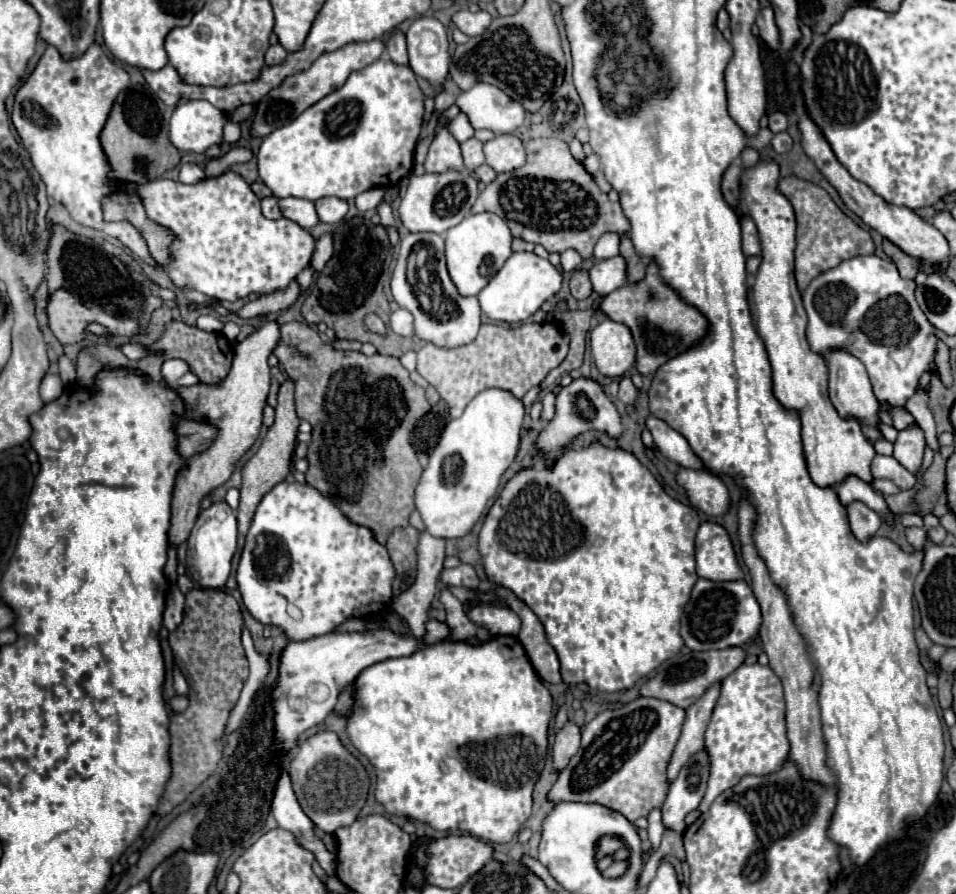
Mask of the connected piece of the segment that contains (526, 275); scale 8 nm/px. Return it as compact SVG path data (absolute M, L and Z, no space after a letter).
M513 252L503 268L477 294L477 298L485 316L489 316L491 320L515 324L527 320L533 312L537 312L545 300L559 292L559 288L561 274L549 260L539 258L533 252Z

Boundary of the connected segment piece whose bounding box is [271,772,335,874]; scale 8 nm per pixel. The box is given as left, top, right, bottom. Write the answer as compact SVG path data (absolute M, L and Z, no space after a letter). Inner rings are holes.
M287 772L277 782L277 792L275 792L275 798L271 804L271 814L275 816L277 824L283 830L289 830L303 848L307 848L315 854L315 860L327 874L335 874L335 854L327 852L323 840L315 832L315 824L301 810L297 798L295 798L295 792L291 788L291 782L287 778Z

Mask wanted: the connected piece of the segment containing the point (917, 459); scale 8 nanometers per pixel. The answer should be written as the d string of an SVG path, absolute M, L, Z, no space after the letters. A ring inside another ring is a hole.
M913 424L897 432L893 456L913 474L917 474L925 450L925 432L919 424Z

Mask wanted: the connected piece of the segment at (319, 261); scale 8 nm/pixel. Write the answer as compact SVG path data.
M327 232L327 234L317 238L315 252L313 252L313 258L311 258L311 266L315 270L321 270L327 264L331 254L333 254L333 232Z

